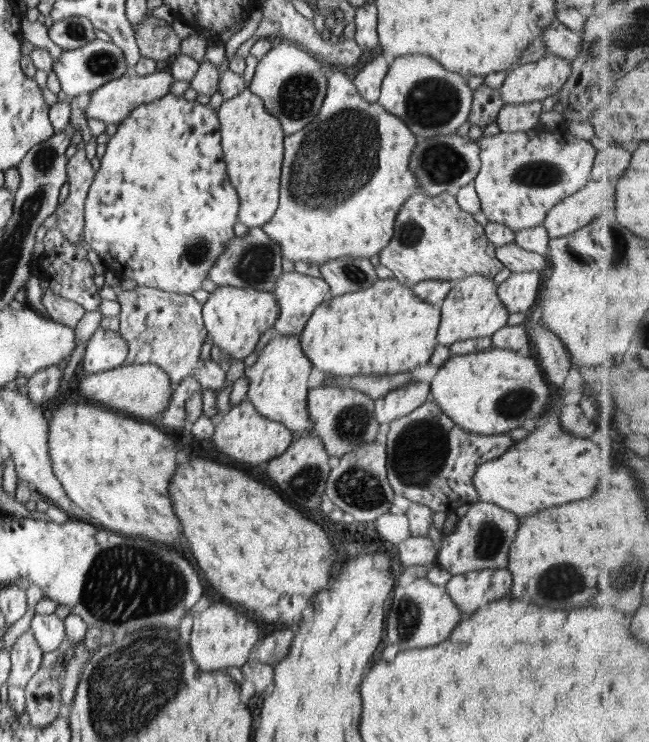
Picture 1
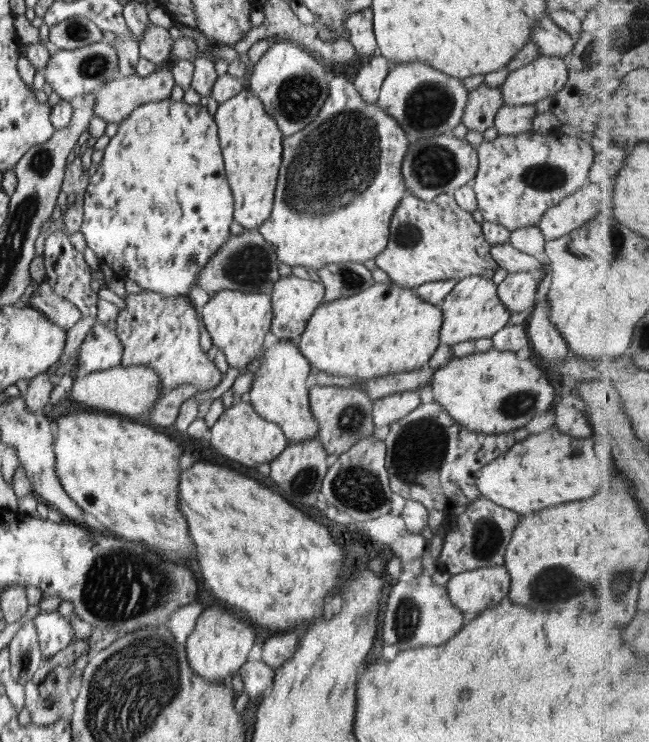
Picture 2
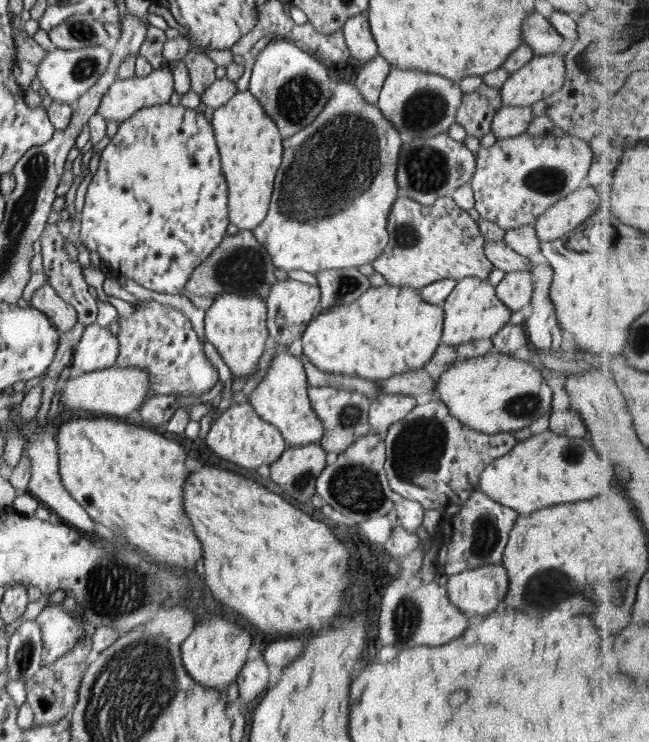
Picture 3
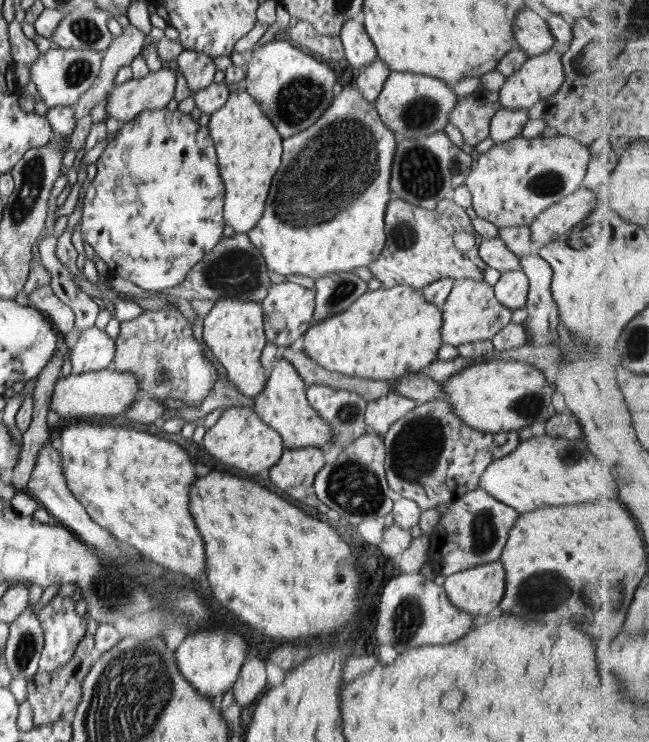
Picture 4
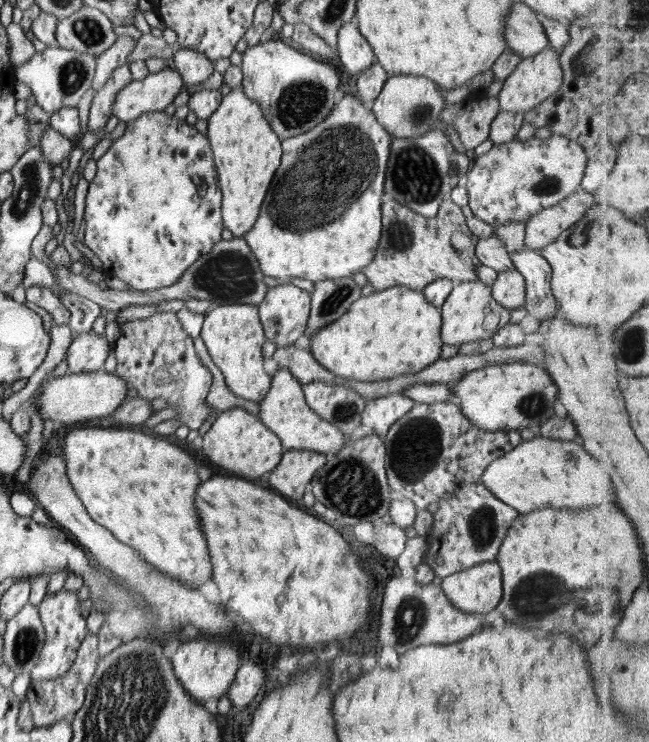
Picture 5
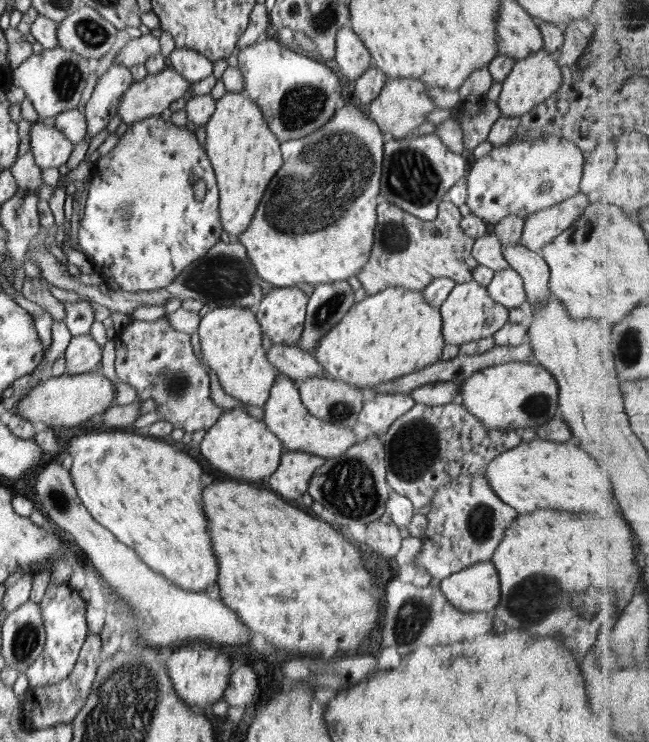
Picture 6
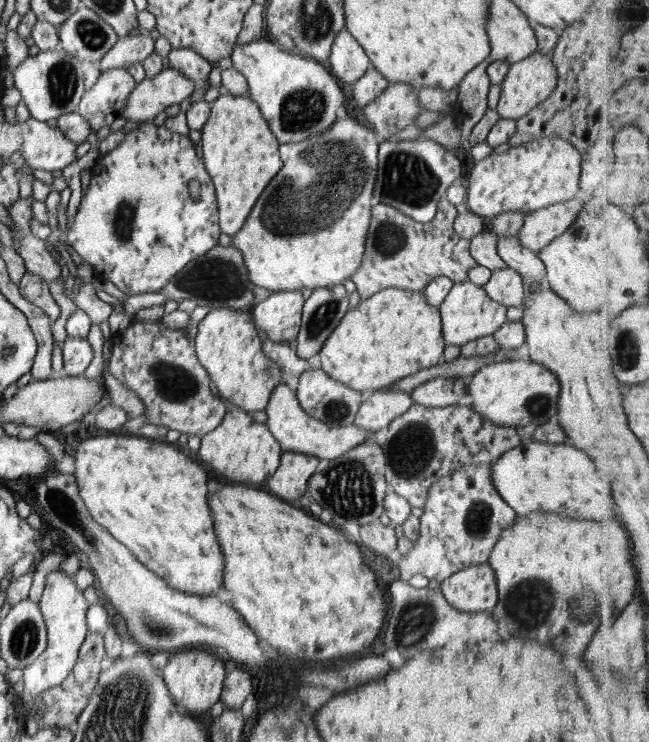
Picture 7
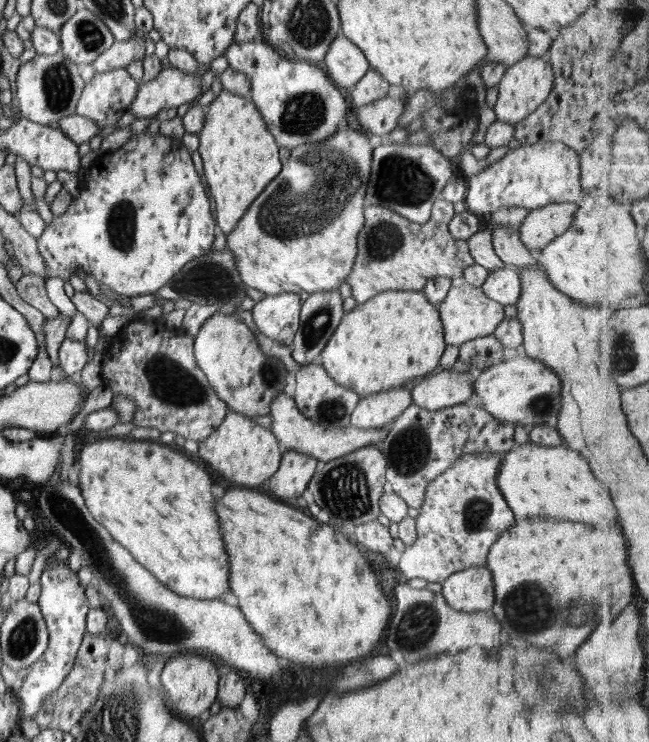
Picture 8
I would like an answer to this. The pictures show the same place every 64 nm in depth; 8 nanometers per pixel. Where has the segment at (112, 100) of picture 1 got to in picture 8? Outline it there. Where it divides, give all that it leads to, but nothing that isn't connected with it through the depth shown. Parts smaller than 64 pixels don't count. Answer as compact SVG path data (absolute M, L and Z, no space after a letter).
M177 68L161 71L152 80L141 81L129 112L136 119L156 116L164 108L178 108L192 102L201 89L202 75L188 74Z

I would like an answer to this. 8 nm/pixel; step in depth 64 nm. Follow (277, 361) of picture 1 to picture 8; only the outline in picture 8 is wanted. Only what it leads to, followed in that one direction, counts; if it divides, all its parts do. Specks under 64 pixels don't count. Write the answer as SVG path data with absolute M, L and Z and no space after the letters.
M285 391L277 394L270 403L269 415L272 418L272 434L278 439L282 450L296 451L307 454L318 461L328 462L347 454L364 448L365 446L376 445L388 434L389 426L382 429L360 429L354 425L347 425L336 430L328 430L316 425L306 418L296 406L295 400Z

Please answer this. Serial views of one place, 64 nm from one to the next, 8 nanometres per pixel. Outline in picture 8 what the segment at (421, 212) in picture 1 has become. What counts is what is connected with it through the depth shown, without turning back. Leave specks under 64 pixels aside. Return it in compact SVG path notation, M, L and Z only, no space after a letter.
M444 198L435 200L430 212L430 221L416 223L399 216L398 214L378 205L364 208L364 227L357 236L358 254L352 272L346 277L347 284L351 287L351 296L357 304L364 304L375 294L398 291L423 291L425 282L430 278L446 277L454 282L462 280L463 270L475 264L471 257L467 241L452 236L449 225L455 216L453 204Z

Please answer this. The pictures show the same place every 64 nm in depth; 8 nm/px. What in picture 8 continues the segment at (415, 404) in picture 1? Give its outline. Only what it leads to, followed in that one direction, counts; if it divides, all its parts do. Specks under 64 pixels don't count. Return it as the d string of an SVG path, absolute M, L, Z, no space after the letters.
M406 388L368 395L361 398L352 411L350 425L360 429L382 429L390 426L412 403L411 391Z

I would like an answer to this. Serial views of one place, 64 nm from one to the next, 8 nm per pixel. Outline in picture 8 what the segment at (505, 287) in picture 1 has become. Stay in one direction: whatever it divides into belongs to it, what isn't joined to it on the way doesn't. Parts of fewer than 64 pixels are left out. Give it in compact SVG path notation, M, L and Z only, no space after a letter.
M504 266L501 269L489 271L488 278L482 284L481 289L488 298L504 306L516 304L521 295L520 278L516 268Z

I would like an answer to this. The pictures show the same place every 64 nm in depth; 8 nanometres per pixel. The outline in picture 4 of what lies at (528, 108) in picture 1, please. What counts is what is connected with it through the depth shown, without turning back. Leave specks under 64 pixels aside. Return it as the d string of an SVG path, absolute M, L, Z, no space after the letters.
M507 109L496 111L490 123L489 137L495 143L506 142L521 134L524 124L529 119L527 109Z

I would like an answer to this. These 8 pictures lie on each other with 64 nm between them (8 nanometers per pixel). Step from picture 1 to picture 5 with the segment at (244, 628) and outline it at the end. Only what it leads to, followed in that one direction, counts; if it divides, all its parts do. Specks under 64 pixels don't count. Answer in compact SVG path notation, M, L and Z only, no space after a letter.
M195 636L179 645L176 654L170 658L174 674L178 677L186 693L198 702L202 702L208 713L218 712L220 697L228 693L234 680L240 662L238 644L228 638L207 639L205 636Z

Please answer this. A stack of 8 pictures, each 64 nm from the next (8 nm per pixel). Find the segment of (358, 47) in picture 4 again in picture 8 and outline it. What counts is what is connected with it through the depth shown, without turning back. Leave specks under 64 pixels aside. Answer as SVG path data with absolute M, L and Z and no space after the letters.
M340 34L329 46L324 64L330 80L338 87L352 89L370 70L365 54L350 39Z

